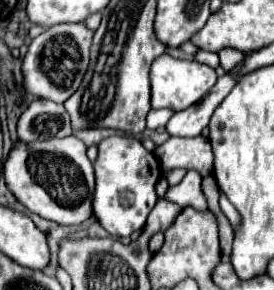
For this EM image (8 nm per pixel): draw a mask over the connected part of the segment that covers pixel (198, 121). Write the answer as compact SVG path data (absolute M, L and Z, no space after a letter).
M230 74L220 76L216 86L212 86L212 90L200 102L196 102L196 106L182 110L180 114L174 114L168 120L166 132L170 136L198 136L202 132L202 128L208 126L210 116L216 110L216 106L228 96L228 92L232 90L232 86L236 82L238 82L238 78L232 78Z

